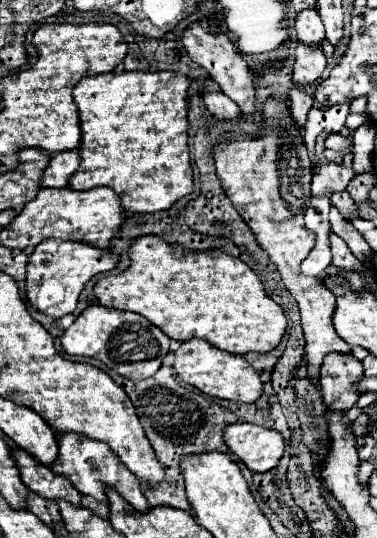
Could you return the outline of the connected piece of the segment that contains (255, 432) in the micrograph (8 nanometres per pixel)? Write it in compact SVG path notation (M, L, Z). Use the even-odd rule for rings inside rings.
M247 422L227 426L223 438L251 472L269 472L279 464L285 450L283 436L277 430Z

